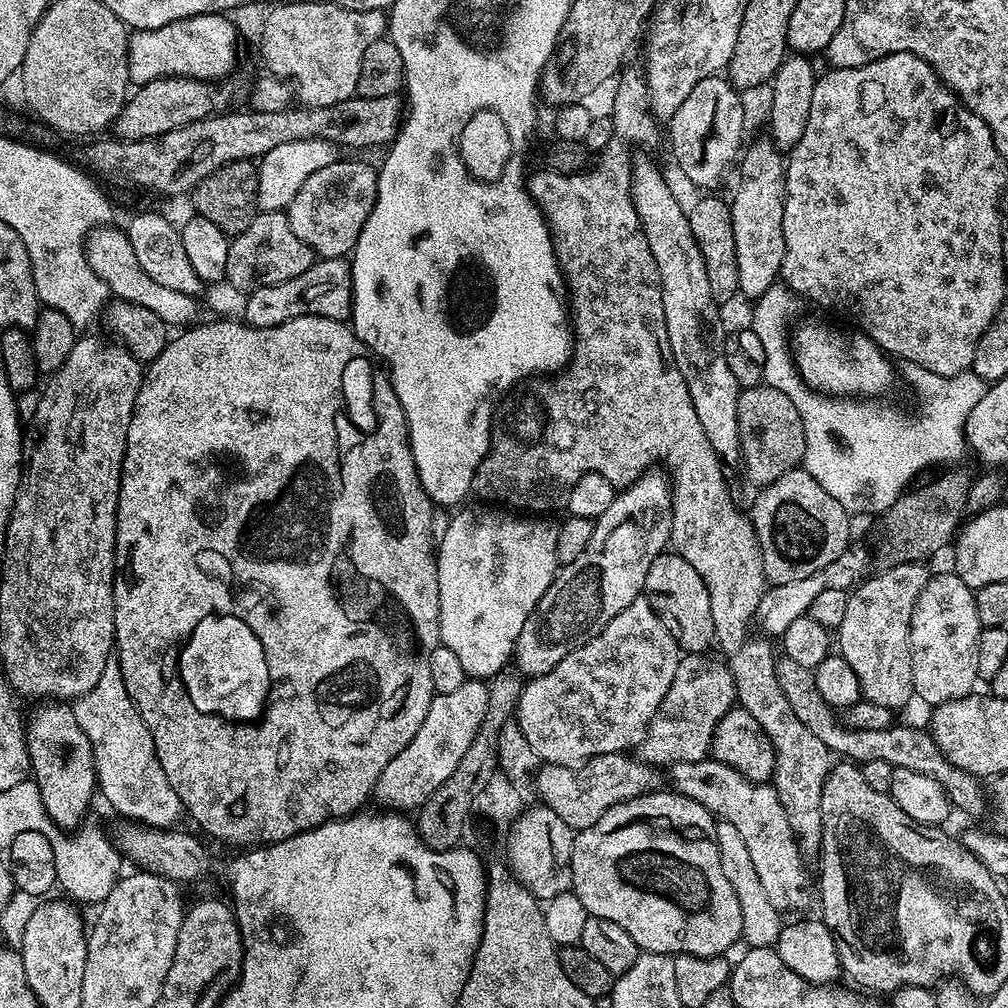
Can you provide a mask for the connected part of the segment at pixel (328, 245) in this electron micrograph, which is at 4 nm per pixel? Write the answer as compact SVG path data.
M341 158L330 166L316 170L306 178L298 194L294 196L286 211L290 228L302 242L310 246L313 253L321 259L330 257L347 257L357 244L358 236L370 216L374 202L377 200L377 169L360 160L347 160Z

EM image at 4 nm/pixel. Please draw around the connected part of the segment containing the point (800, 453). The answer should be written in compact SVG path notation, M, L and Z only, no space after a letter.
M761 382L741 391L738 398L738 438L740 460L753 489L759 490L770 482L778 482L782 474L803 465L806 434L802 414L798 414L798 406L794 406L782 390L774 390L768 384Z

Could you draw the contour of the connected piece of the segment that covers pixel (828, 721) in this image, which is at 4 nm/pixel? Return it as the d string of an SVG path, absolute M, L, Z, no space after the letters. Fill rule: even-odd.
M781 655L776 661L776 674L778 686L782 686L782 694L786 694L786 702L790 702L794 715L818 739L826 742L829 752L860 766L866 762L890 762L892 769L905 768L914 770L917 774L926 774L942 786L953 809L961 808L972 816L978 815L983 808L986 808L986 792L985 789L984 792L980 789L981 781L966 774L966 770L958 770L958 766L951 764L938 750L931 731L924 729L923 732L920 728L899 728L899 726L886 730L854 730L847 724L838 722L837 713L829 704L822 702L822 694L818 694L818 686L814 686L814 671L806 667L803 659Z

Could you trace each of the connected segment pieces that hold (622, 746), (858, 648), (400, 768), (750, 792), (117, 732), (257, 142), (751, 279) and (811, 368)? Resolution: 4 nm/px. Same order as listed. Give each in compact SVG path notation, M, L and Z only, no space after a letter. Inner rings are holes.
M640 595L626 610L622 610L601 632L578 646L558 666L541 676L533 676L520 692L514 723L530 742L534 754L544 764L583 764L585 760L614 754L627 753L635 749L644 739L652 715L660 709L660 704L674 682L674 670L682 650L674 642L670 630L662 626L656 611L650 606L647 596Z
M925 563L892 564L888 570L871 575L856 586L848 595L842 626L836 630L838 654L854 669L858 677L861 697L874 705L899 710L910 698L913 699L913 674L910 672L909 628L918 596L932 577Z
M468 678L463 682L465 684L460 684L457 688L442 693L441 696L440 693L433 695L430 710L426 710L426 718L422 718L422 726L418 726L418 734L414 734L414 738L406 742L406 750L398 750L398 754L390 758L386 770L382 770L374 793L374 800L380 803L377 805L401 814L411 813L411 808L413 811L422 807L430 798L430 794L434 794L434 790L438 790L438 786L442 786L442 782L446 782L446 778L454 774L454 769L458 767L458 762L462 762L470 742L474 742L474 734L478 734L478 726L482 726L482 718L486 718L488 701L488 685L485 681Z
M713 760L698 762L678 762L667 765L668 780L671 791L698 802L716 820L731 822L746 842L754 871L758 874L758 882L762 882L762 891L770 898L770 906L774 906L781 914L788 914L795 908L804 908L813 903L814 892L808 889L808 868L806 857L801 852L790 824L786 822L786 810L782 810L782 802L778 802L778 794L771 783L756 784L748 780L738 770Z
M110 658L106 662L106 670L102 670L102 678L94 690L82 694L71 705L74 718L78 718L78 726L82 726L82 734L90 738L90 746L94 754L98 792L104 800L125 821L143 824L146 828L171 829L182 817L182 809L178 794L174 794L174 786L166 779L166 770L162 770L162 762L158 762L158 754L154 746L154 738L150 738L150 730L146 722L142 722L140 711L134 706L130 694L126 694L126 682L122 678L120 661Z
M354 95L337 105L321 108L289 106L273 112L236 111L240 110L207 116L198 122L178 126L178 130L170 130L170 134L158 134L154 138L93 139L89 143L93 144L84 152L83 163L93 177L101 181L109 180L120 188L145 188L156 196L180 196L183 192L191 193L220 167L235 160L255 161L282 146L282 142L329 140L345 149L376 148L379 144L387 146L399 134L406 108L399 95L386 98Z
M767 135L743 149L738 160L740 185L730 196L734 222L734 250L738 250L739 295L759 301L781 279L780 267L786 250L782 234L782 210L786 194L786 156Z
M804 324L790 336L790 351L801 380L814 392L837 398L884 398L898 380L898 372L892 369L893 361L879 346L859 330L843 332L840 328L831 328L828 324Z

